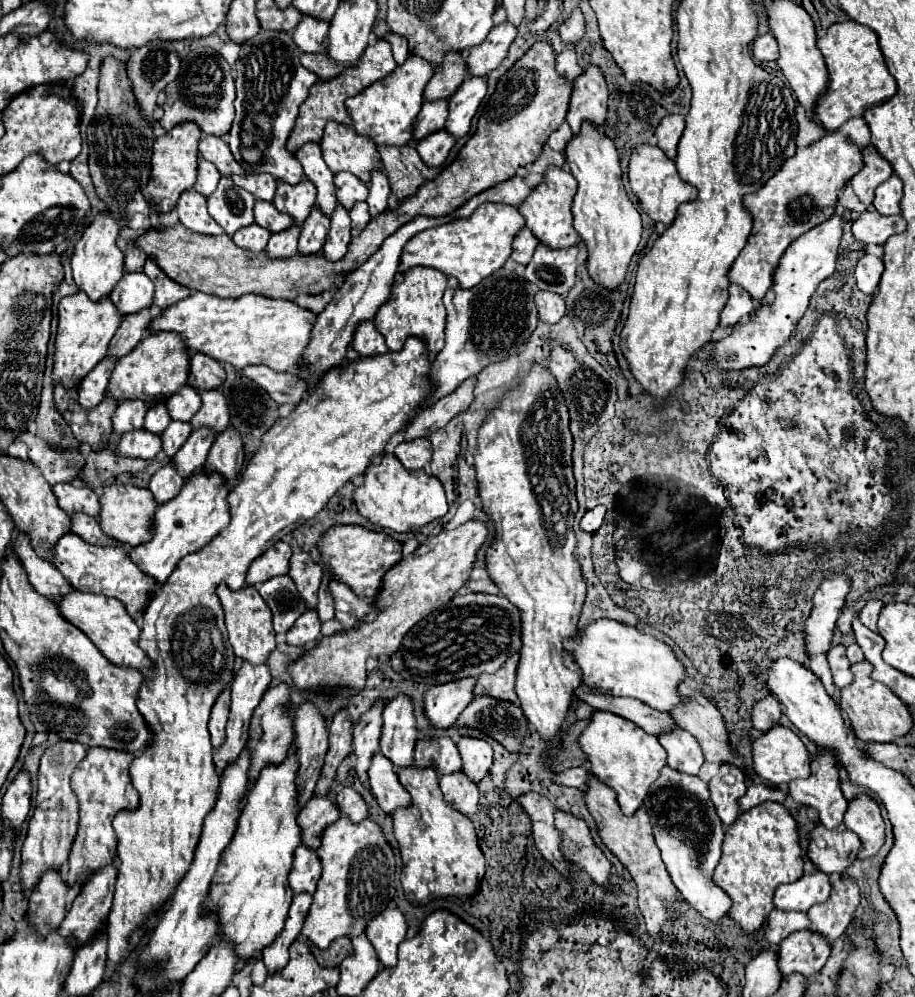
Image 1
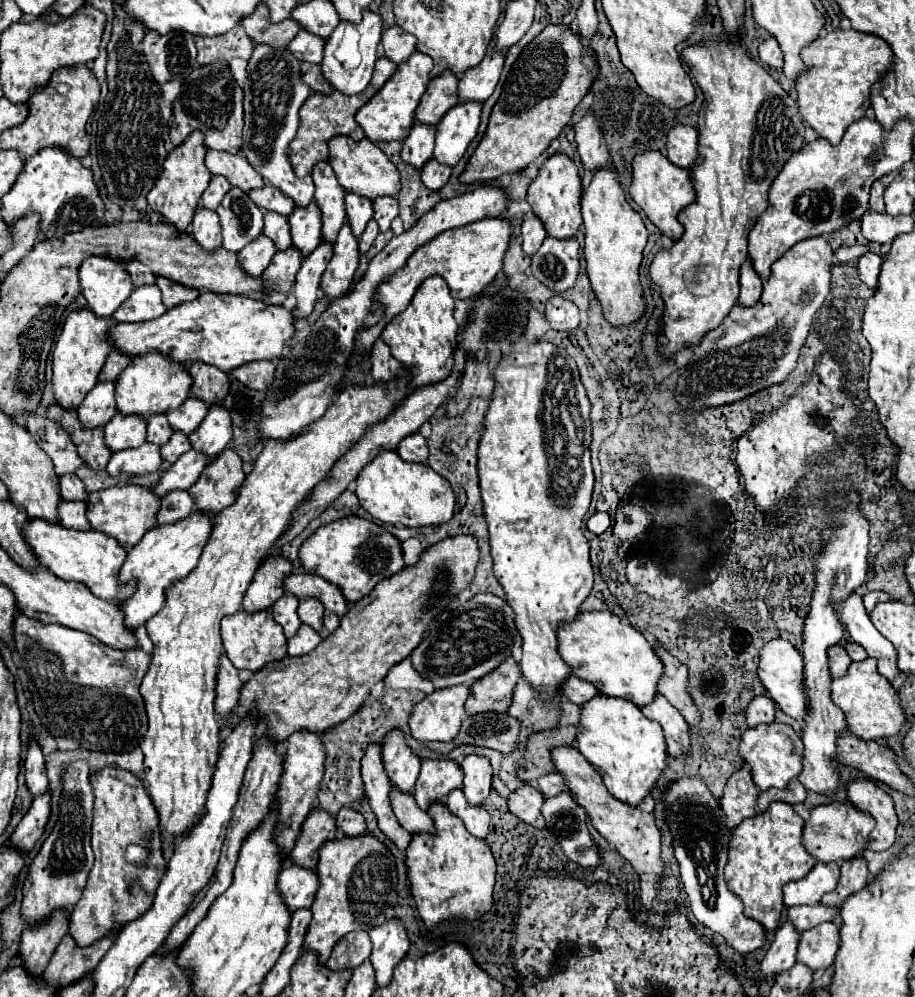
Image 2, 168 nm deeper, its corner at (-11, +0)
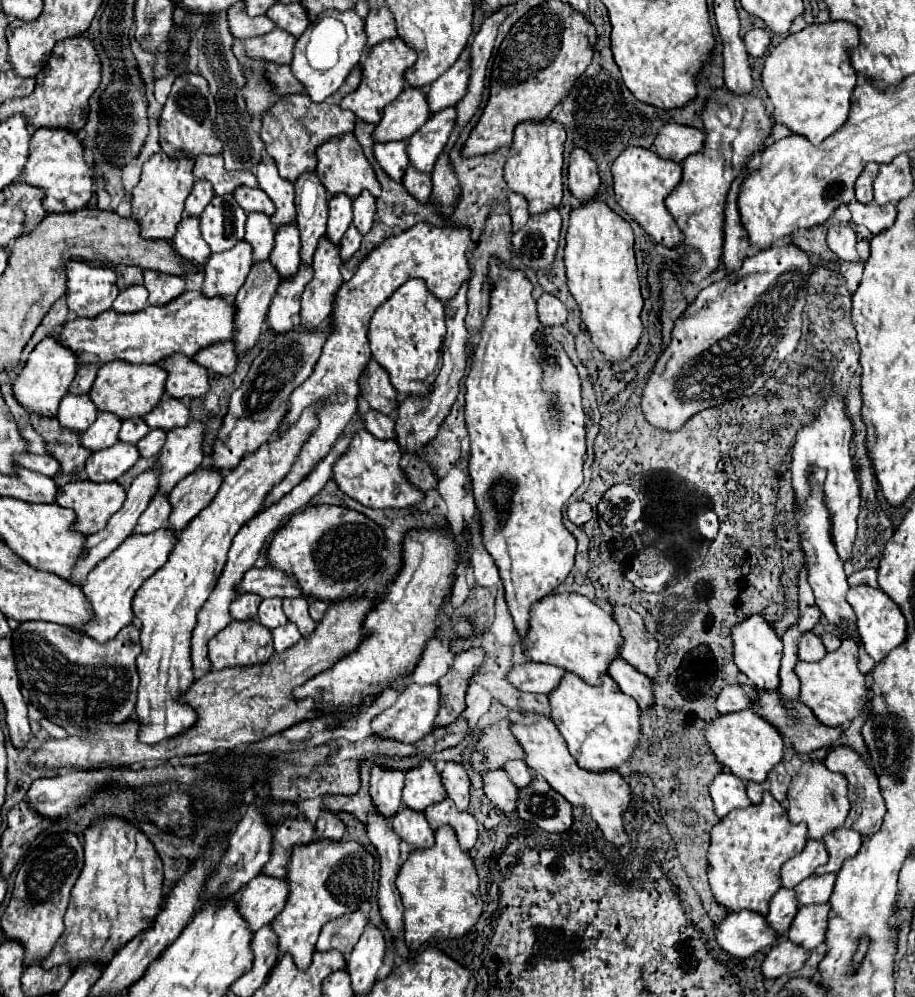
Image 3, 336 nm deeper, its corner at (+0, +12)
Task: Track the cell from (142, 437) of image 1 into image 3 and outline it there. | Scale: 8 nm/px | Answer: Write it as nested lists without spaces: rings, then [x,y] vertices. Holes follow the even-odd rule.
[[[116,442],[116,446],[110,446],[108,450],[92,452],[86,460],[88,480],[112,482],[128,472],[138,462],[138,458],[138,448],[130,442]]]

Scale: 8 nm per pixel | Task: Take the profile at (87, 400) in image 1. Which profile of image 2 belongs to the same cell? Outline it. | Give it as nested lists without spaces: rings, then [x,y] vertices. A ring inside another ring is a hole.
[[[99,382],[87,398],[77,408],[79,422],[93,430],[99,426],[105,426],[115,416],[115,384],[113,382]]]

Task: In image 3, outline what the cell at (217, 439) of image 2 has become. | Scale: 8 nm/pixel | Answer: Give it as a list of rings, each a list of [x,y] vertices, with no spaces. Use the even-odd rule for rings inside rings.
[[[190,420],[186,426],[168,432],[168,440],[158,456],[158,464],[162,468],[158,492],[170,492],[178,480],[202,464],[204,430],[206,424],[202,420]]]

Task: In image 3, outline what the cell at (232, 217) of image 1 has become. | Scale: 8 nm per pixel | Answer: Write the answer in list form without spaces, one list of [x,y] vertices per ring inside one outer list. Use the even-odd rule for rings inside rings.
[[[234,194],[214,196],[206,210],[200,214],[202,238],[212,252],[230,250],[238,240],[244,238],[246,212],[236,202]]]

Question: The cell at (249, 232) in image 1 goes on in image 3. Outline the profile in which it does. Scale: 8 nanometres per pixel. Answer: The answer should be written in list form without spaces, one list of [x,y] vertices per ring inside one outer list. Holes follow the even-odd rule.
[[[240,240],[228,252],[212,254],[204,266],[206,278],[202,284],[202,292],[206,296],[234,298],[244,284],[244,278],[250,272],[252,264],[252,246],[246,240]]]

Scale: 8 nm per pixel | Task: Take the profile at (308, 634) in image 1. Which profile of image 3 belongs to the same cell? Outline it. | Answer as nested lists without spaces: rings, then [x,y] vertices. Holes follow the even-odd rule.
[[[292,622],[272,630],[272,640],[274,640],[274,650],[276,652],[282,652],[282,650],[294,646],[300,638],[302,638],[302,634],[300,634],[300,630]]]

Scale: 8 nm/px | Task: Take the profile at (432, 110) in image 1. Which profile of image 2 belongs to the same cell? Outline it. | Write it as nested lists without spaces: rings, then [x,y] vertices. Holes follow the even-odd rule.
[[[415,124],[411,134],[403,140],[401,146],[401,160],[409,166],[421,170],[427,160],[431,160],[435,146],[435,126]]]

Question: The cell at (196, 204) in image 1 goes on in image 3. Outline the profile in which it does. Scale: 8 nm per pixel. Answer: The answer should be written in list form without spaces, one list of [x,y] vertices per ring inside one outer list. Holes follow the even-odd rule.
[[[186,216],[178,224],[178,230],[176,230],[176,236],[172,238],[172,242],[174,242],[176,254],[180,254],[182,258],[190,260],[198,268],[202,268],[206,264],[210,250],[200,234],[200,220],[198,218]]]

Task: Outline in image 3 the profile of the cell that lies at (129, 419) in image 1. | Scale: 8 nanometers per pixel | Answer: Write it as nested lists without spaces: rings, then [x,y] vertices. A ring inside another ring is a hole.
[[[98,412],[96,422],[82,434],[82,446],[96,452],[96,450],[104,450],[112,444],[116,444],[118,432],[120,432],[122,420],[116,418],[116,414],[112,412]]]

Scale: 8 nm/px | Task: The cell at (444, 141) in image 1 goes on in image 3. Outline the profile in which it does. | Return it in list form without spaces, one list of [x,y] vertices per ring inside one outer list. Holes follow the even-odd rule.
[[[408,166],[402,184],[406,186],[406,190],[416,196],[420,202],[426,202],[432,194],[432,176],[424,174],[420,170],[416,170],[414,166]]]

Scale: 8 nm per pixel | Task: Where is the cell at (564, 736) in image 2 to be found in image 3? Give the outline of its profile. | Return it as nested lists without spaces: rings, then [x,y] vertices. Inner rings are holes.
[[[508,718],[484,728],[476,750],[470,758],[472,766],[480,772],[500,770],[510,760],[524,760],[524,750],[510,730],[512,722]]]

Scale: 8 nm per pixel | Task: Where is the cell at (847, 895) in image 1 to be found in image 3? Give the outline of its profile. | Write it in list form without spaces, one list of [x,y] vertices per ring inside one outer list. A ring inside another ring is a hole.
[[[840,828],[840,830],[834,830],[832,834],[828,834],[828,838],[824,838],[824,844],[826,844],[826,850],[830,854],[830,860],[816,868],[814,874],[828,874],[828,872],[838,872],[844,864],[844,860],[848,858],[854,858],[862,846],[862,836],[856,834],[854,830],[848,830],[848,828]]]

